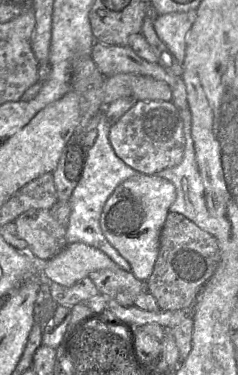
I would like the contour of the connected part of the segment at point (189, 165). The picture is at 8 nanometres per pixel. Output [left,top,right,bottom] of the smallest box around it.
[156,108,219,238]

